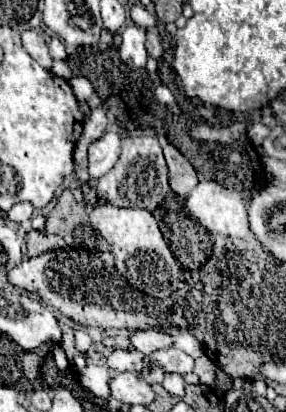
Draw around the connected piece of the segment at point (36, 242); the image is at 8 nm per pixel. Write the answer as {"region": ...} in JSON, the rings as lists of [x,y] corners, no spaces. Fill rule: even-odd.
{"region":[[[33,230],[27,236],[27,250],[29,250],[27,256],[39,256],[43,252],[51,252],[57,248],[63,248],[63,246],[59,246],[59,236],[55,236],[55,234]]]}

